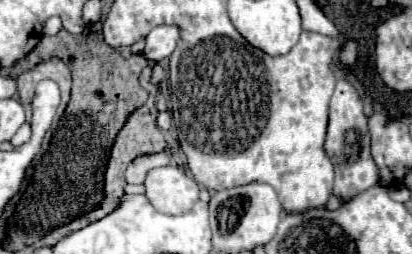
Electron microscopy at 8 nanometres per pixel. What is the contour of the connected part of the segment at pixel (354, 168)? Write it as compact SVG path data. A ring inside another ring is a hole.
M339 80L335 86L335 94L329 104L329 126L327 126L327 138L323 144L325 154L333 162L335 170L335 184L333 184L333 196L341 198L343 202L353 200L363 190L375 186L379 182L377 166L373 164L371 152L369 152L369 130L367 130L367 116L363 112L361 98L357 96L355 88L347 84L345 80Z

